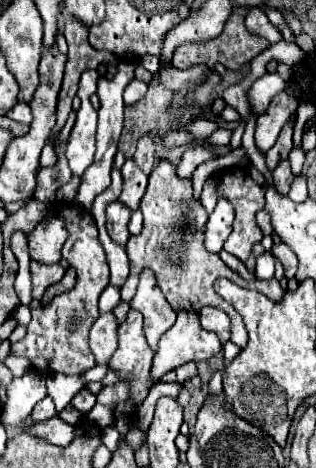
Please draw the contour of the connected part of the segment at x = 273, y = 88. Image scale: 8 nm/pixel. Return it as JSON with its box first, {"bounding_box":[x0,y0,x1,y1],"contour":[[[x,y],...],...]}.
{"bounding_box":[249,74,287,114],"contour":[[[265,74],[263,78],[255,80],[253,86],[249,88],[249,104],[255,114],[263,114],[265,108],[269,106],[271,98],[287,88],[287,82],[283,82],[277,74]]]}

